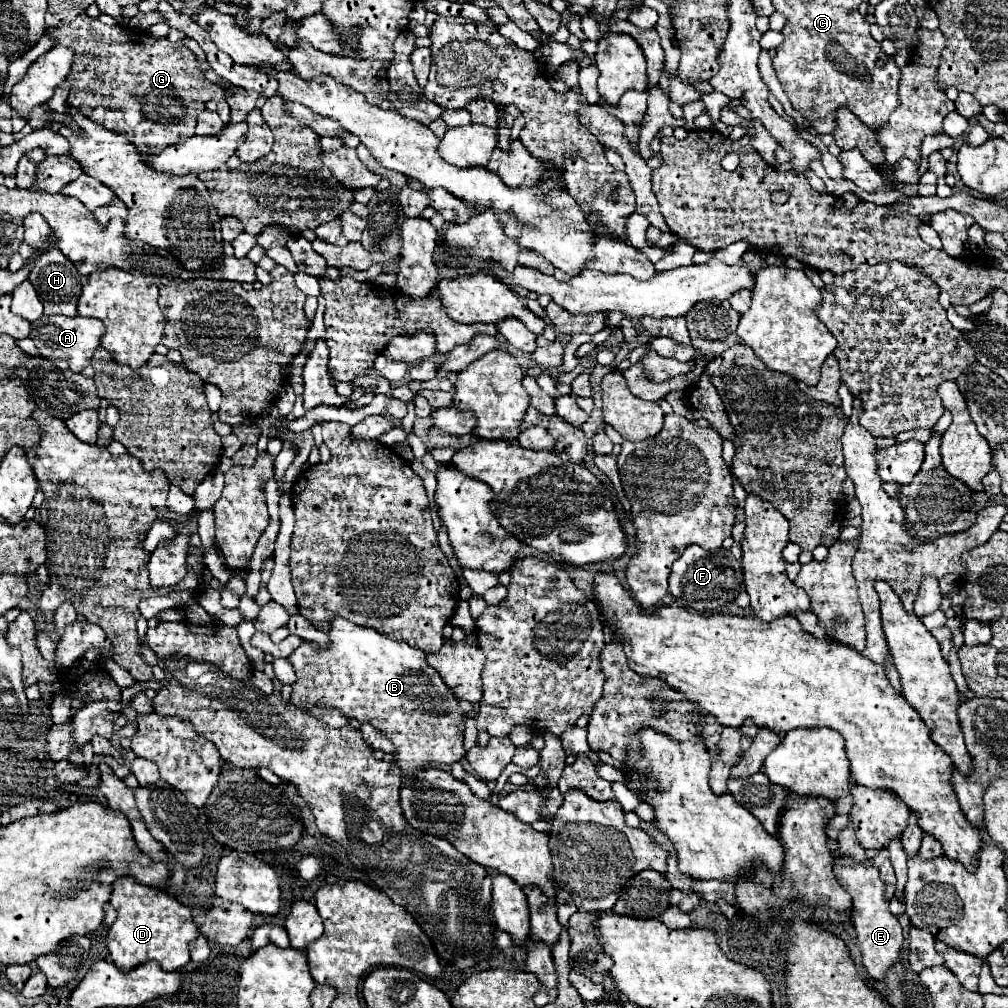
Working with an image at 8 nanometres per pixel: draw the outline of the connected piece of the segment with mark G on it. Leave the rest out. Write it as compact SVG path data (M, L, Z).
M87 13L77 15L71 23L47 29L47 37L55 39L57 43L67 43L75 49L73 57L73 69L67 75L67 83L71 85L71 93L67 103L75 109L79 109L87 119L99 123L101 127L123 133L129 143L133 143L139 153L157 155L169 145L183 143L185 139L195 135L195 121L197 115L203 113L205 103L209 99L225 100L227 94L224 89L211 83L203 71L199 69L199 61L185 45L171 43L169 39L155 39L143 31L133 31L125 25L103 25L99 19L87 17Z

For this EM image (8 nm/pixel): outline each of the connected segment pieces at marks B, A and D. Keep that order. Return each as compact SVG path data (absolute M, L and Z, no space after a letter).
M341 617L331 625L329 637L331 647L327 651L313 651L303 641L291 653L289 661L297 673L291 693L293 705L333 707L349 719L371 723L395 745L403 773L439 763L455 763L465 755L463 737L457 733L457 721L463 717L457 711L459 701L439 681L439 675L431 671L423 651Z
M53 315L53 317L41 317L39 321L35 321L31 325L31 341L35 343L35 347L39 349L39 353L45 357L45 359L63 359L69 363L71 371L75 373L81 373L91 357L93 357L93 351L99 347L101 343L101 337L105 335L105 327L103 323L99 323L99 319L85 319L85 317L63 317L63 315Z
M129 877L117 879L117 883L113 883L109 903L115 907L117 919L109 927L107 949L113 963L121 971L127 973L151 959L155 959L163 971L179 971L181 967L185 967L185 955L189 955L189 941L199 937L189 907L181 905L165 891L141 885Z

